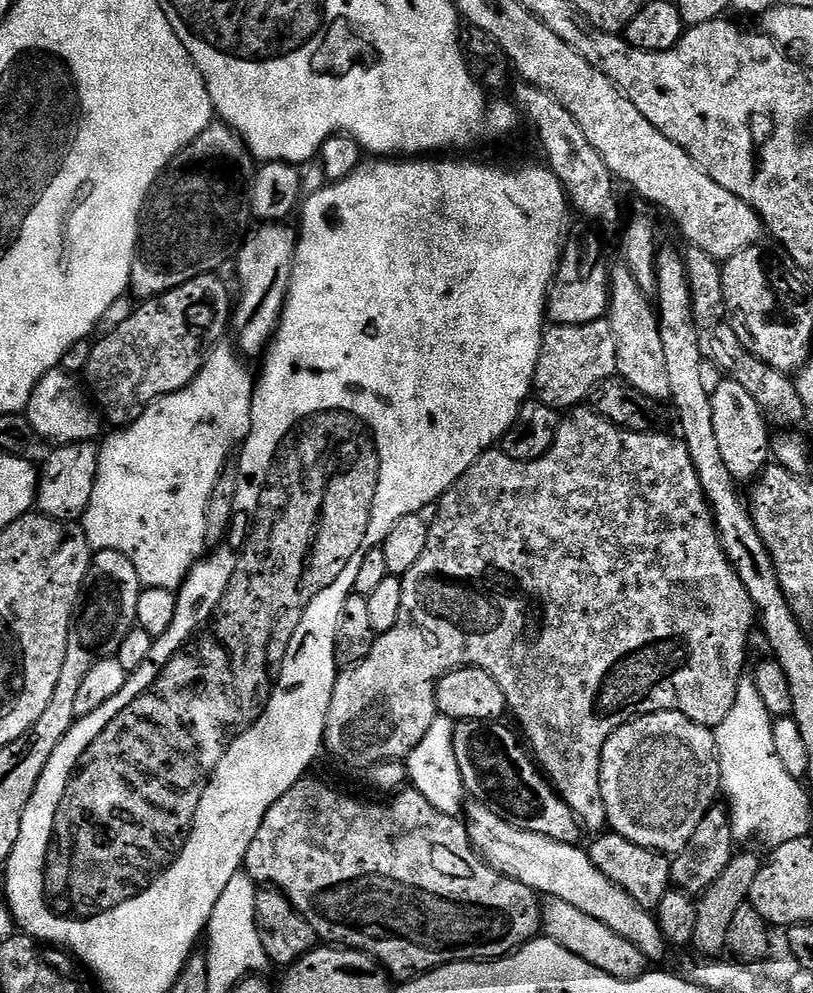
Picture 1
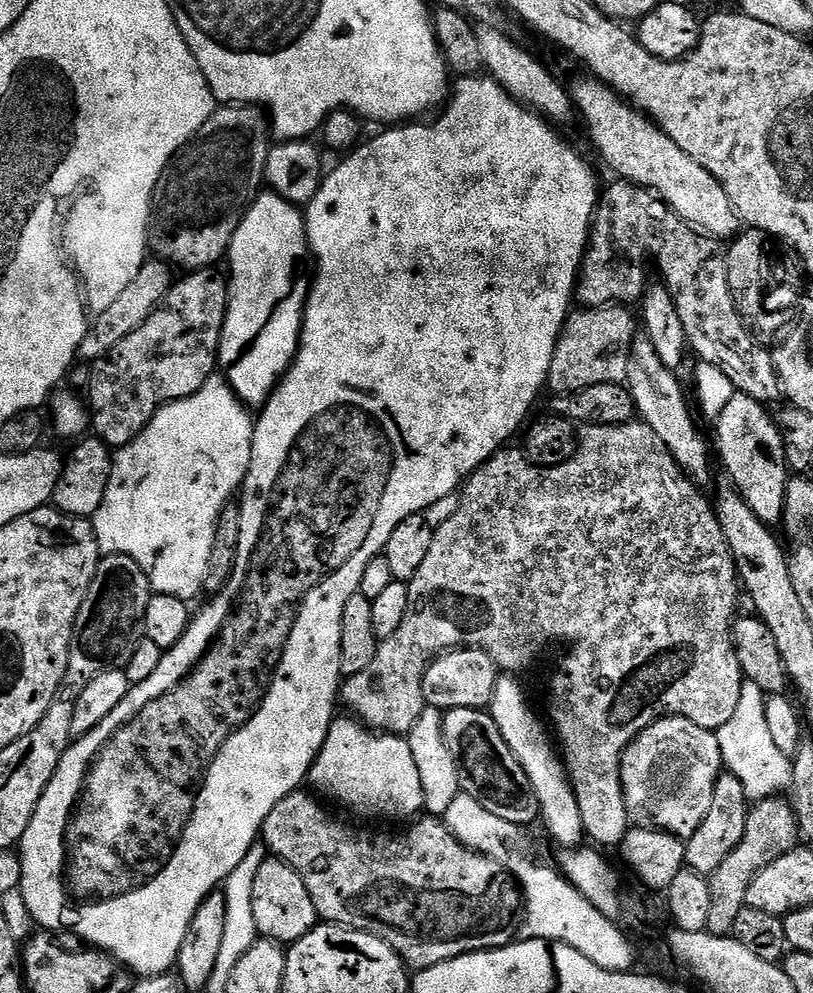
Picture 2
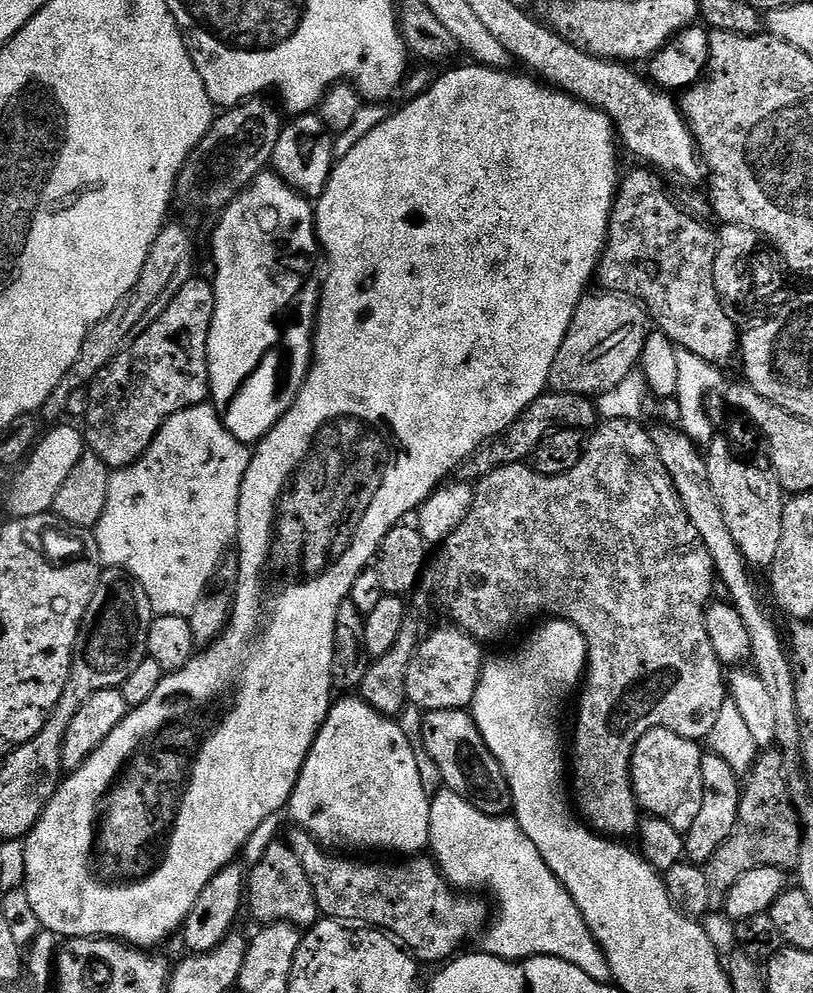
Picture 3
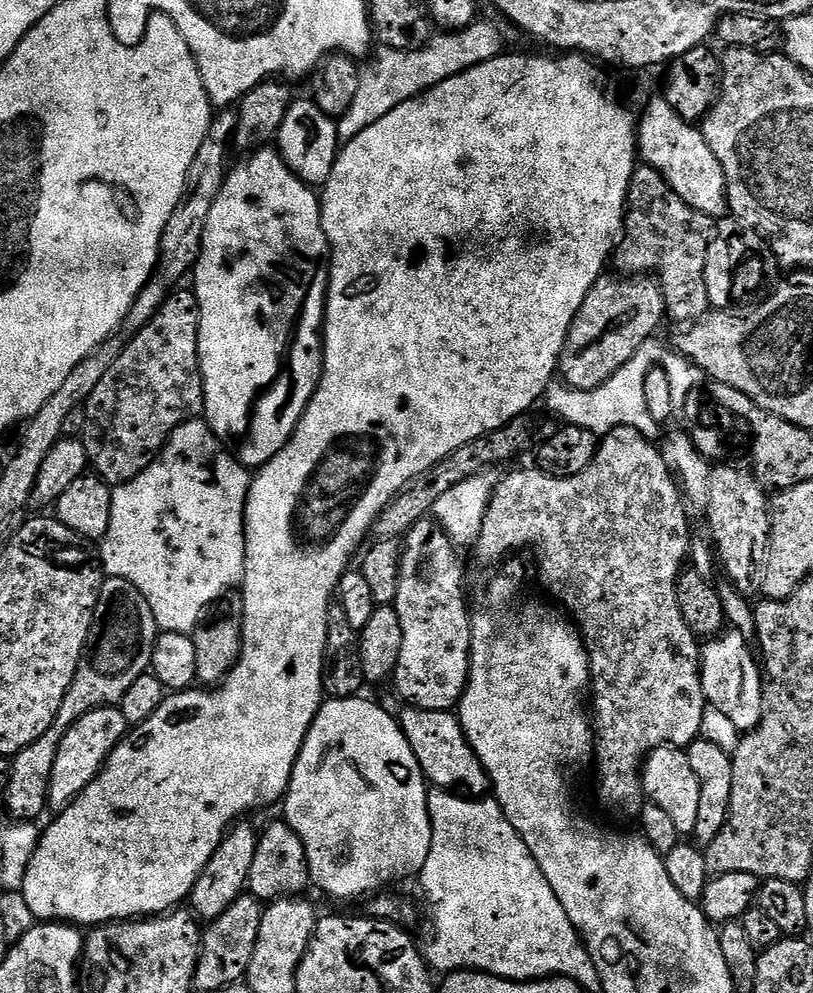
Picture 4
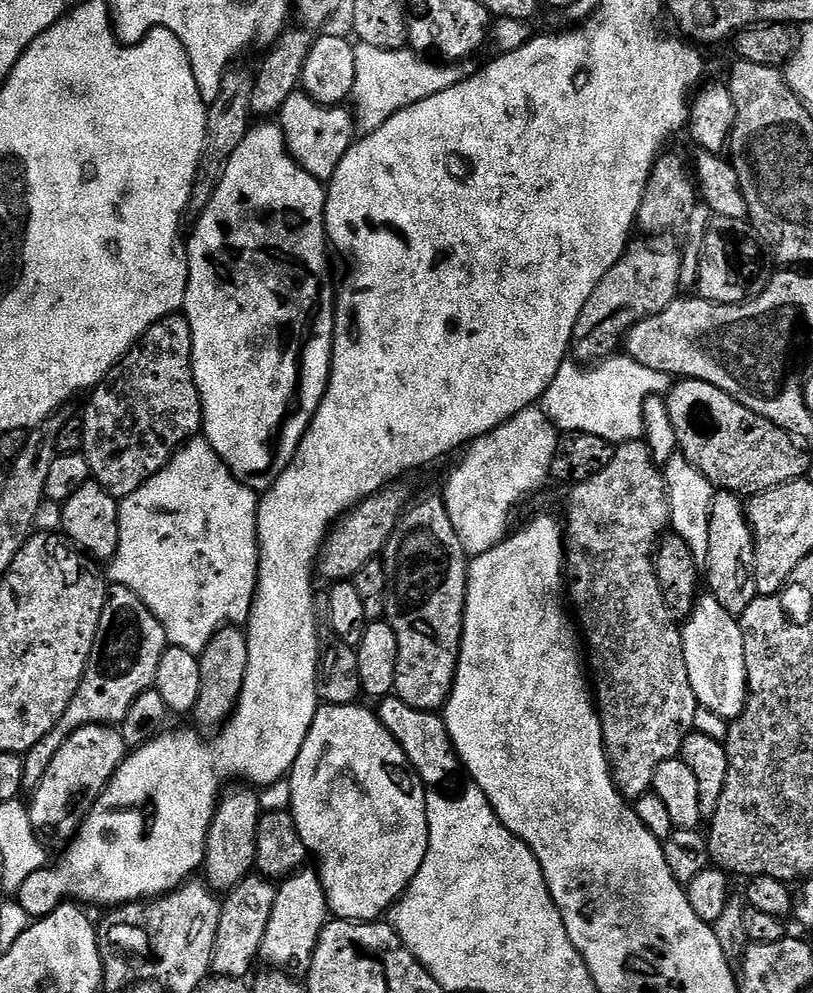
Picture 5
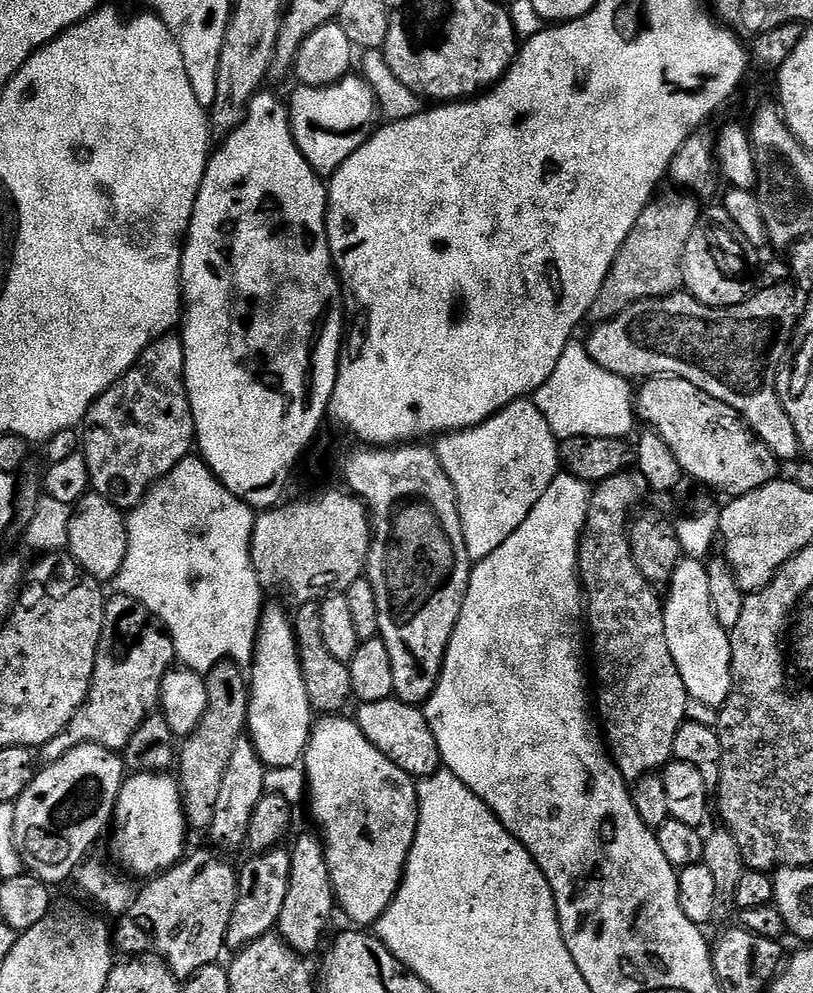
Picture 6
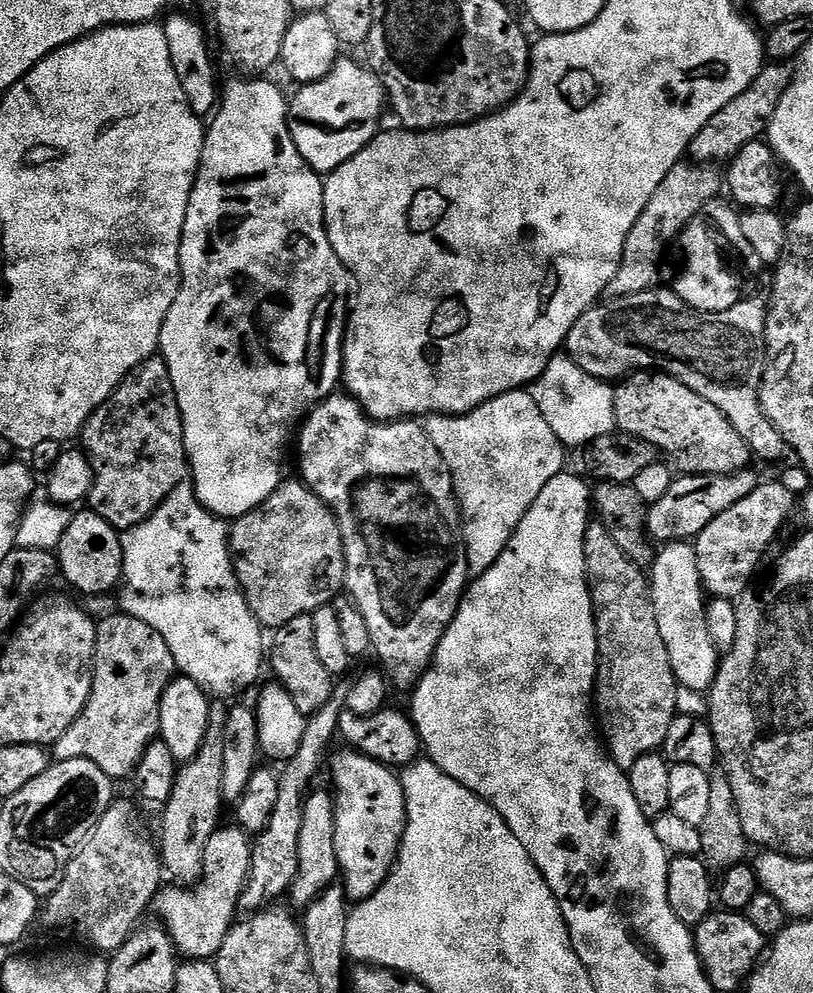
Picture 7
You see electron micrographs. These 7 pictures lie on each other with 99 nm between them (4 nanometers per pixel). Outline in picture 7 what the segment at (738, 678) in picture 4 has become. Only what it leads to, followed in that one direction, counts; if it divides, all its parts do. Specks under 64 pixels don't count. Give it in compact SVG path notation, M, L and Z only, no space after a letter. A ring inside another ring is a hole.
M672 541L663 545L653 560L648 577L654 616L658 630L661 631L662 642L666 643L677 683L695 692L709 691L716 680L720 653L706 625L707 605L701 575L698 574L695 547L687 541Z

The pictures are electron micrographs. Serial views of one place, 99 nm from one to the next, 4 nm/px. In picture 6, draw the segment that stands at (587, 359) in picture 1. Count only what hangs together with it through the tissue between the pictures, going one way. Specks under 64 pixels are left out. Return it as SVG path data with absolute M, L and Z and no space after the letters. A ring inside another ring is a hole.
M661 195L653 199L642 210L638 222L634 222L634 230L626 234L626 242L622 242L610 274L590 309L593 321L613 320L634 302L671 296L681 287L686 242L690 242L690 234L694 234L694 226L700 220L702 204L695 195L676 195L680 196Z

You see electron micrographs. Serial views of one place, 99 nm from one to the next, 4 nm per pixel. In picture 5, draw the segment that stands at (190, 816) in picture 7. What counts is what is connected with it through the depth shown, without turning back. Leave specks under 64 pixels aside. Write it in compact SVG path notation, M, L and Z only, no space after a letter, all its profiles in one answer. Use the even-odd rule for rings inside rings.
M225 626L218 629L214 638L202 651L200 657L200 673L202 686L198 689L198 702L194 709L195 727L219 729L228 717L236 711L236 704L242 694L242 686L246 682L246 666L248 665L248 634L243 627Z

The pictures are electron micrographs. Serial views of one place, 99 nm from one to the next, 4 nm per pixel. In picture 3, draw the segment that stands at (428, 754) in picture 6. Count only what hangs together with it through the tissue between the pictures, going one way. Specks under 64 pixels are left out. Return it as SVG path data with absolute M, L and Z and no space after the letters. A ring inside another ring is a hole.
M455 708L424 712L420 740L422 748L437 764L441 781L446 785L447 791L463 793L474 807L482 810L482 814L503 816L511 809L512 797L508 794L508 780L504 777L504 771L501 770L494 754L490 754L476 723L467 711ZM455 752L456 764L448 768L448 756L454 755Z

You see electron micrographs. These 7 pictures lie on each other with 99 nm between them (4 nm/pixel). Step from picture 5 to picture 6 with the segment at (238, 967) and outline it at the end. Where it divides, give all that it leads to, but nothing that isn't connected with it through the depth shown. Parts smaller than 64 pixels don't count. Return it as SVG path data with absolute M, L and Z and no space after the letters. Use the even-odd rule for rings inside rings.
M277 846L268 852L258 852L247 858L249 860L238 868L238 894L224 939L225 945L232 950L244 948L250 942L271 933L279 925L282 902L286 902L286 890L290 890L292 854L287 847Z

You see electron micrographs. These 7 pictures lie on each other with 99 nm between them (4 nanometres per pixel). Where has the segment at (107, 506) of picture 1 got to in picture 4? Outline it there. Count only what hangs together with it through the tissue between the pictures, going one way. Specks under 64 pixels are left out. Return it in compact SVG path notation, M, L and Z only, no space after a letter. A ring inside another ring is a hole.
M197 418L174 430L156 460L138 478L112 488L110 526L98 544L100 562L108 576L126 578L126 582L134 582L142 590L160 632L195 633L216 601L243 581L244 511L251 484L249 469L229 451L225 441L212 433L207 422Z

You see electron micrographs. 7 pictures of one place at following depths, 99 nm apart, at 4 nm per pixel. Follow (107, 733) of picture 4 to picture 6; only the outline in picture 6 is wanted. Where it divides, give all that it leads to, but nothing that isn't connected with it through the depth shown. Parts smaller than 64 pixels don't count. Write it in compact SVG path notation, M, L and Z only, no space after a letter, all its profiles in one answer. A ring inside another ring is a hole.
M97 744L78 746L62 754L62 758L58 758L53 764L41 767L14 805L12 837L25 869L49 886L60 884L63 880L71 881L76 869L91 853L88 851L95 846L96 839L103 834L104 827L105 832L109 827L116 808L116 799L125 779L123 759L117 753Z

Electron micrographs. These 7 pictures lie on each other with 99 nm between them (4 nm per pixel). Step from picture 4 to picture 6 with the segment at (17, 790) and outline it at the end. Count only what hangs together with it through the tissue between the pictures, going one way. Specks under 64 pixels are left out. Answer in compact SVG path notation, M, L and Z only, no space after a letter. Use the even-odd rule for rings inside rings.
M119 594L113 597L104 605L102 634L98 638L88 696L63 730L39 749L39 759L45 765L83 744L97 744L119 753L159 705L162 678L176 660L172 639L137 600Z

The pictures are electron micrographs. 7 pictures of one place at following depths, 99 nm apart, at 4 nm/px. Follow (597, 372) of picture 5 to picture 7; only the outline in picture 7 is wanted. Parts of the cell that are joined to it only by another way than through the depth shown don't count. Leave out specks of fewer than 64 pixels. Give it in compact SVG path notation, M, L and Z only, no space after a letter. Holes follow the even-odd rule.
M557 354L549 362L546 370L530 386L530 391L534 402L538 402L538 410L542 410L542 418L550 422L550 430L558 434L558 438L569 449L579 449L581 446L589 444L594 438L602 438L609 435L616 428L616 415L614 414L614 388L609 381L599 380L582 370L566 354Z

